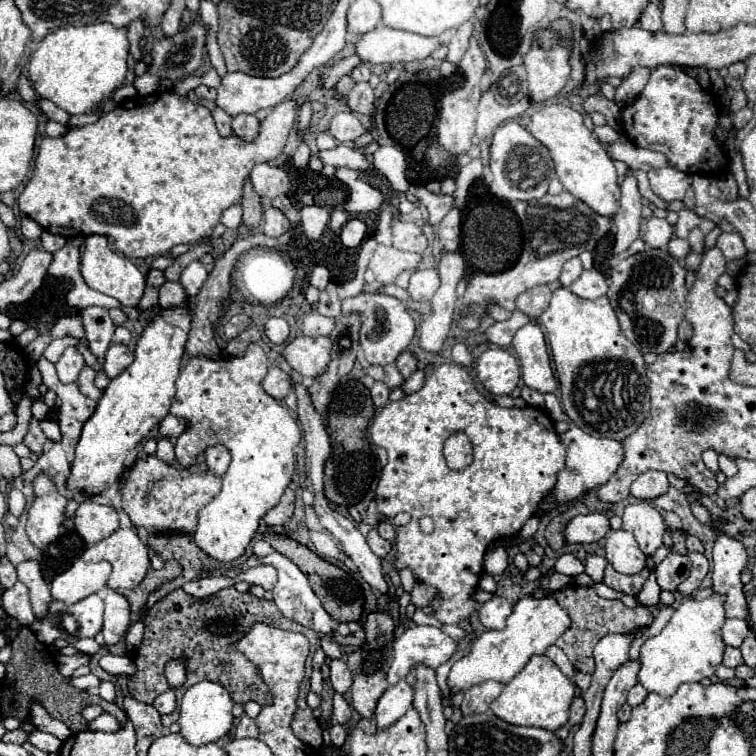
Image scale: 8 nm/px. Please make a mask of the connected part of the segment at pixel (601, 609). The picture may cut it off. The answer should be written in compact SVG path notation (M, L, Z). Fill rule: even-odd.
M568 585L564 589L558 589L554 593L554 599L558 601L560 607L564 607L568 611L568 617L572 621L570 627L566 629L566 635L562 637L560 649L572 661L574 669L582 671L582 673L594 673L592 651L594 651L596 641L600 641L600 637L604 637L608 633L636 633L638 629L644 629L644 627L652 625L652 621L654 621L648 607L636 605L634 609L630 609L630 607L624 607L620 601L600 599L592 587Z

